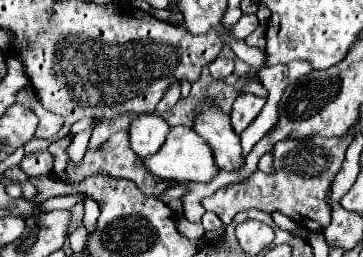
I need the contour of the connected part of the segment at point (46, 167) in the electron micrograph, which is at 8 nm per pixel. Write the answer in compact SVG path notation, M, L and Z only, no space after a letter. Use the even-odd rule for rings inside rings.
M38 151L35 154L24 157L19 164L22 171L27 175L51 175L53 169L53 157L46 151Z

